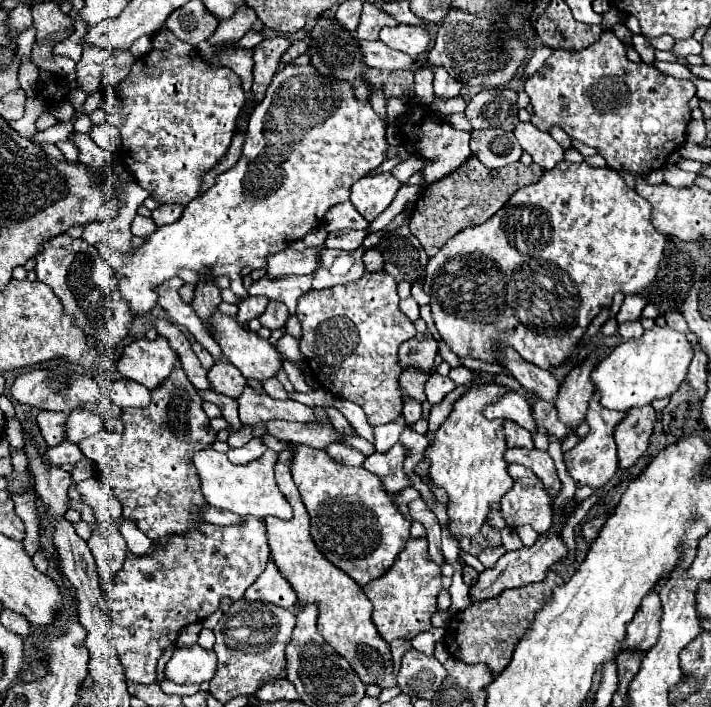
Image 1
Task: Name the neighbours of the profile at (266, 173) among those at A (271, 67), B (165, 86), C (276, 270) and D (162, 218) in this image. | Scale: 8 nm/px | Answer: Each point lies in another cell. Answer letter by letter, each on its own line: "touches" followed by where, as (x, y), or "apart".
A: touches (265, 91)
B: touches (192, 199)
C: touches (274, 253)
D: touches (174, 221)

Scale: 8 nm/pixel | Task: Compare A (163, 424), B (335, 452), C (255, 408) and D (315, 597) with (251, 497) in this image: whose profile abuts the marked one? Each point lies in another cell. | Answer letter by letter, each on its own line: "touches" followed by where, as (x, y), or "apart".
A: touches (197, 474)
B: apart
C: apart
D: touches (282, 493)

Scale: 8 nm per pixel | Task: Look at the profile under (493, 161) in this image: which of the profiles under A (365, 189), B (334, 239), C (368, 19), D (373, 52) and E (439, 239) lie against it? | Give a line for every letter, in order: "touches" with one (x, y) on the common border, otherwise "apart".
A: apart
B: apart
C: apart
D: apart
E: touches (491, 167)

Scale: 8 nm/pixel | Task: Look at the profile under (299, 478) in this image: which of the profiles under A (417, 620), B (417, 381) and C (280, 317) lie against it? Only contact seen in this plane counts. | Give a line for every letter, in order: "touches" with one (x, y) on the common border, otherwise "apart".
A: touches (389, 567)
B: apart
C: apart

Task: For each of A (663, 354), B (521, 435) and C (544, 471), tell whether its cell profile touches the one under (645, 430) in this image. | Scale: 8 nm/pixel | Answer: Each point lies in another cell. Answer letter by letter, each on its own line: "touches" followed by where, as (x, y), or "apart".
A: touches (638, 406)
B: apart
C: apart

